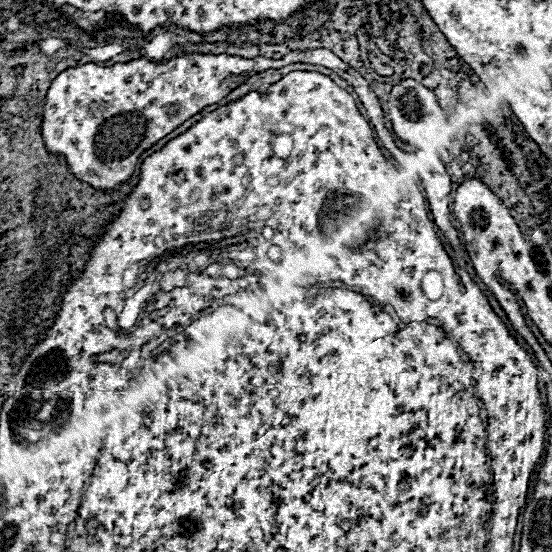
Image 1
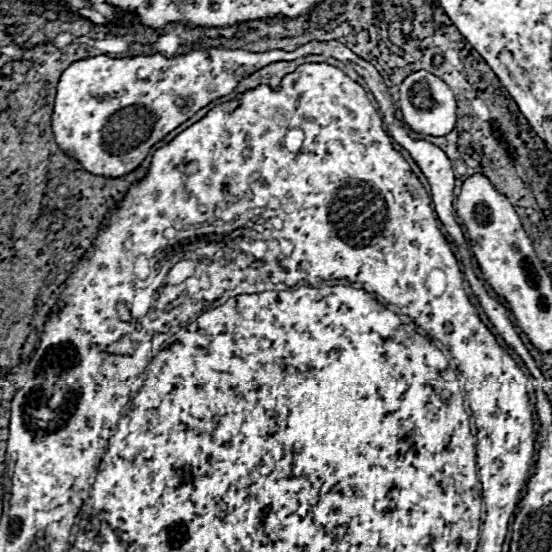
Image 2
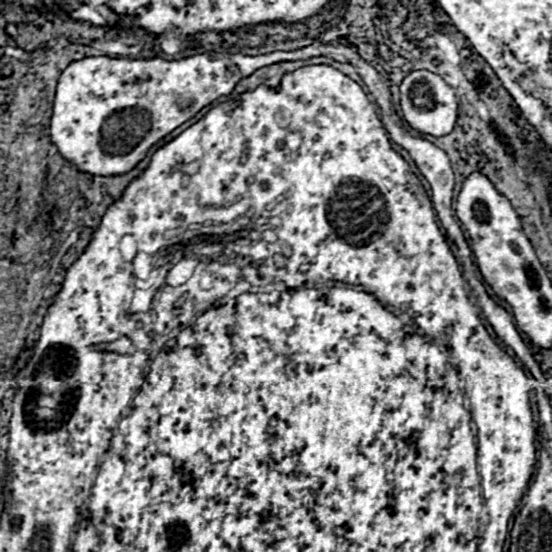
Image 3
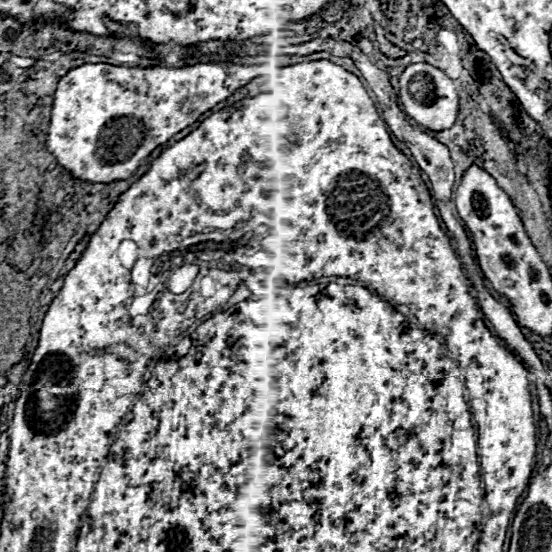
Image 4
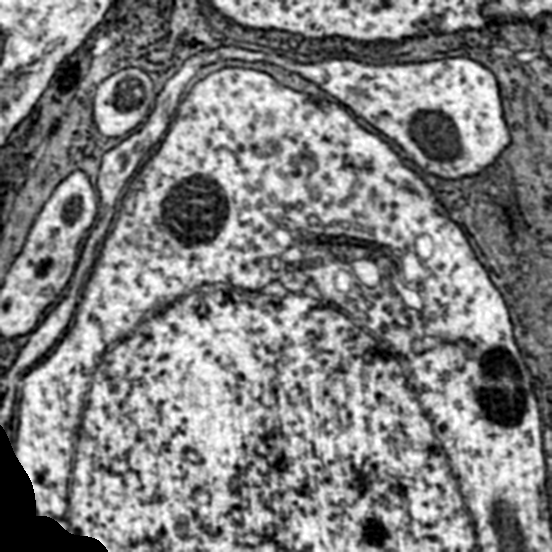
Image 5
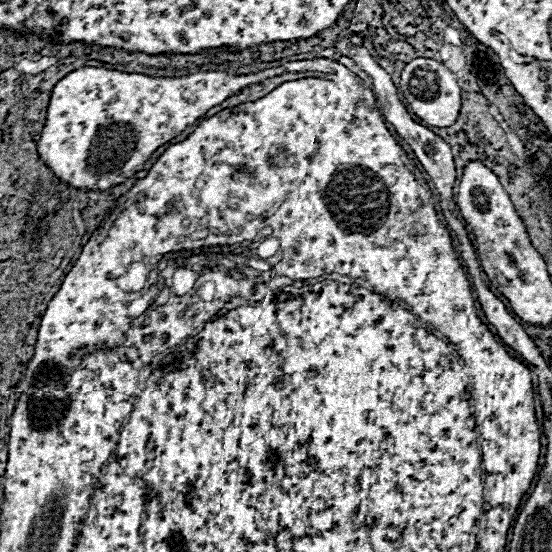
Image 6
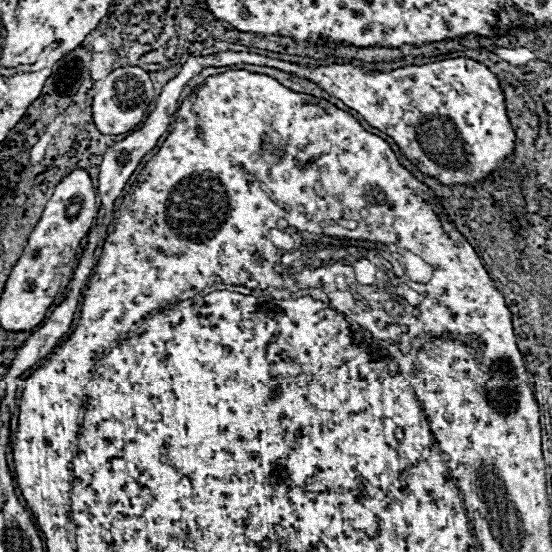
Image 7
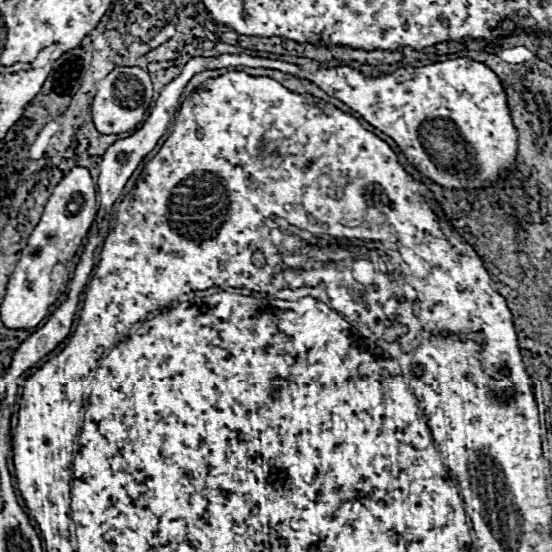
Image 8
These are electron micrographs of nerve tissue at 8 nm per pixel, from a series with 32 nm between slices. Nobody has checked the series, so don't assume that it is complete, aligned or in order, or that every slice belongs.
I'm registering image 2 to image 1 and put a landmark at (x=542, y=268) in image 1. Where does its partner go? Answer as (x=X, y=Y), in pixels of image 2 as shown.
(x=531, y=277)

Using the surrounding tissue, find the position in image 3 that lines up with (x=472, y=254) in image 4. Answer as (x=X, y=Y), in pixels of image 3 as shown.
(x=472, y=260)

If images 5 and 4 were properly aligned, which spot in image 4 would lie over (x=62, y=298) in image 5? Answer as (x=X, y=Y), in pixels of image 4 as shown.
(x=489, y=292)

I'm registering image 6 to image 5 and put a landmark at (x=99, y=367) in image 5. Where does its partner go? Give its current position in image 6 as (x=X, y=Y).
(x=454, y=358)

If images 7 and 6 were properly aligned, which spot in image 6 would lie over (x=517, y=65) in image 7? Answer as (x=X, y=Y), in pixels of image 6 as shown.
(x=32, y=74)

